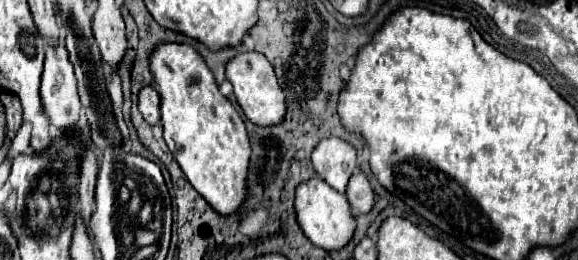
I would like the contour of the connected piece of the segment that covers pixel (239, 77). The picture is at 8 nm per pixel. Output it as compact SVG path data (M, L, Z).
M258 52L238 54L236 58L232 58L228 62L226 76L234 86L234 94L236 94L236 100L240 104L240 108L244 110L246 118L252 124L256 124L256 126L276 126L284 120L284 114L286 114L284 92L276 82L272 64L268 64L268 60L264 60L264 56L260 56Z

